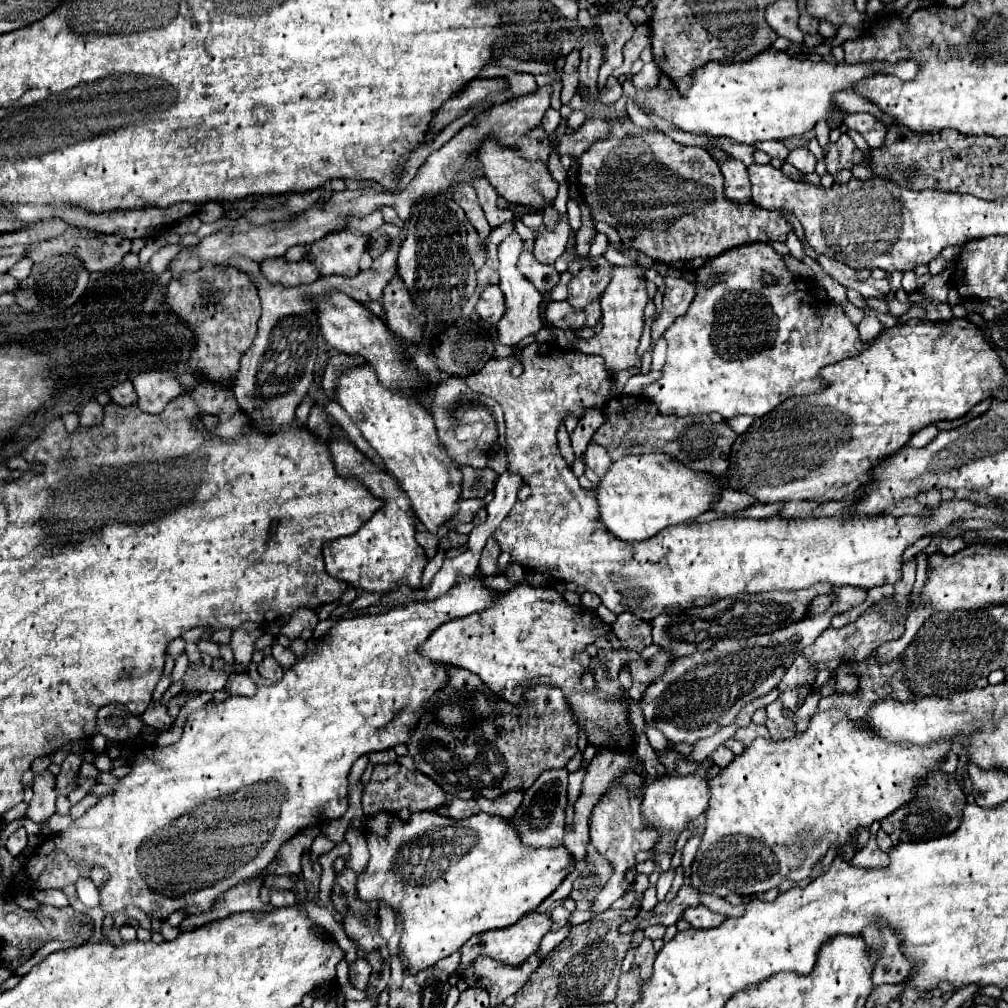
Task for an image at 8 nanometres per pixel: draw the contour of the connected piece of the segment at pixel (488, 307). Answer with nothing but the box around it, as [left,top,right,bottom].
[476,286,504,324]

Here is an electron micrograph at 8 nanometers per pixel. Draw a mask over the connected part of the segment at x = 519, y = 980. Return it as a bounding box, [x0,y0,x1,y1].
[462,956,540,1006]

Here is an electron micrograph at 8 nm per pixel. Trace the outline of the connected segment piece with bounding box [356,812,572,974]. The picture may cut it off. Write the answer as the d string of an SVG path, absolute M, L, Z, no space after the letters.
M416 812L412 818L408 818L408 822L402 822L402 820L394 818L388 826L386 836L378 836L378 834L368 832L366 834L366 844L368 844L368 850L370 850L370 862L368 862L366 870L358 874L358 884L356 884L358 898L364 900L364 902L384 902L394 910L396 918L400 920L398 950L400 950L400 960L404 964L406 974L416 974L416 972L436 964L438 960L450 956L474 934L482 934L486 930L512 926L520 916L534 910L542 900L546 900L560 886L560 882L568 876L568 872L572 870L572 860L570 860L570 854L566 852L564 846L560 846L560 848L540 848L540 850L526 848L526 846L522 846L516 830L510 826L508 820L504 820L500 816L490 816L490 814L476 814L476 816L470 816L470 818L464 818L464 820L454 820L454 818L448 818L448 816L440 816L436 812Z

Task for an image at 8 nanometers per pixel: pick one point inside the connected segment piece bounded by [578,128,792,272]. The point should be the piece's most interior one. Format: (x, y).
(665, 199)

